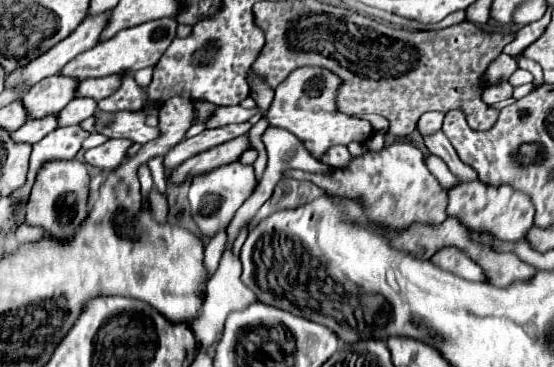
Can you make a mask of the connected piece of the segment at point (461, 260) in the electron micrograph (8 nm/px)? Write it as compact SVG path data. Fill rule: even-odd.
M446 247L446 249L438 251L432 257L432 263L438 265L440 269L444 269L444 271L460 275L460 277L464 277L468 281L478 281L478 283L486 281L484 271L472 259L468 259L462 251L458 251L454 247Z

